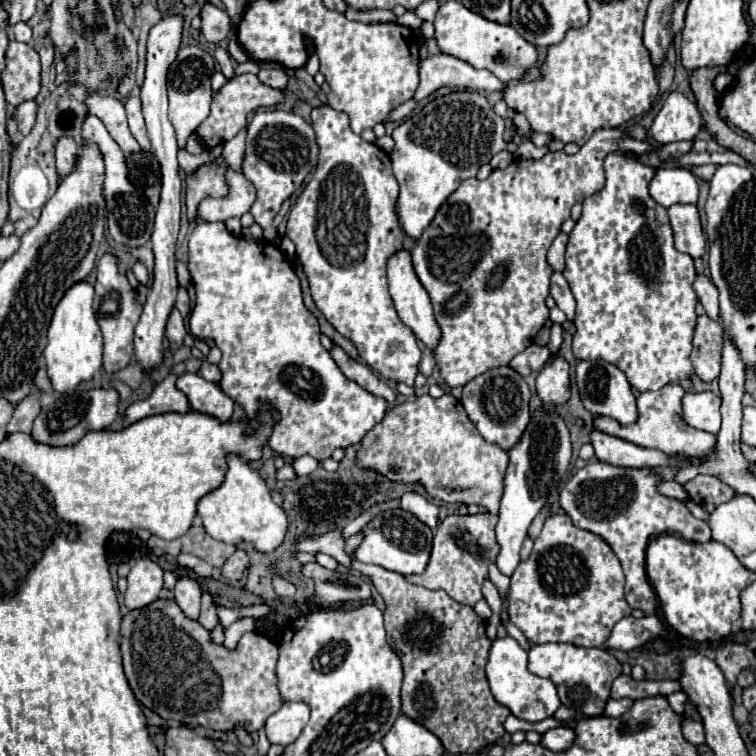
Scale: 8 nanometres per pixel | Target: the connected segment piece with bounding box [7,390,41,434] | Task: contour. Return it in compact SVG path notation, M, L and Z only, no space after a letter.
M33 390L25 400L21 400L17 406L15 406L15 412L13 412L13 418L7 426L7 434L13 434L13 432L25 432L29 434L31 432L31 426L33 426L33 420L35 416L39 414L39 390Z

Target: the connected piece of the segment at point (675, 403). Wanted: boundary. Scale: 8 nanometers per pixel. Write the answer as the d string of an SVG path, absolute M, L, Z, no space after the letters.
M667 384L657 392L643 392L637 398L637 406L639 406L639 420L631 426L621 426L619 422L615 422L613 418L605 418L605 416L595 416L595 428L613 434L617 438L629 440L637 446L645 446L645 448L655 448L661 450L665 454L681 454L687 458L695 458L693 464L699 464L703 460L707 460L707 456L711 454L711 450L715 448L715 434L707 434L703 430L695 430L691 426L687 426L687 422L681 418L681 398L683 398L685 390L679 384Z

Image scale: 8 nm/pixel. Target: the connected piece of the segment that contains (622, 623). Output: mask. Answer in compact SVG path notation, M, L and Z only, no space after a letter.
M653 614L653 616L639 618L639 620L633 616L625 616L613 626L609 638L605 640L605 648L629 652L629 650L641 648L645 642L661 634L665 634L665 628L659 616Z

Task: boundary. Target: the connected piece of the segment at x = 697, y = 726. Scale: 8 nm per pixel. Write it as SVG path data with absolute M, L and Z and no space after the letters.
M683 718L683 736L685 736L687 742L691 742L693 746L705 744L705 732L703 732L703 724L701 724L701 722Z

